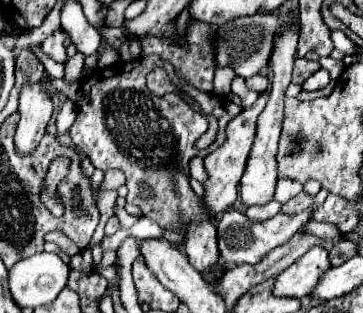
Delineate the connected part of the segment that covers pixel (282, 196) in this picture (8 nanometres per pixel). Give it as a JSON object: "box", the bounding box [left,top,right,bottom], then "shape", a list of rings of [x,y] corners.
{"box":[275,179,303,203],"shape":[[[279,179],[277,181],[277,189],[275,189],[275,201],[287,203],[291,197],[295,197],[297,193],[301,193],[301,189],[303,189],[303,185],[299,185],[297,181]]]}

